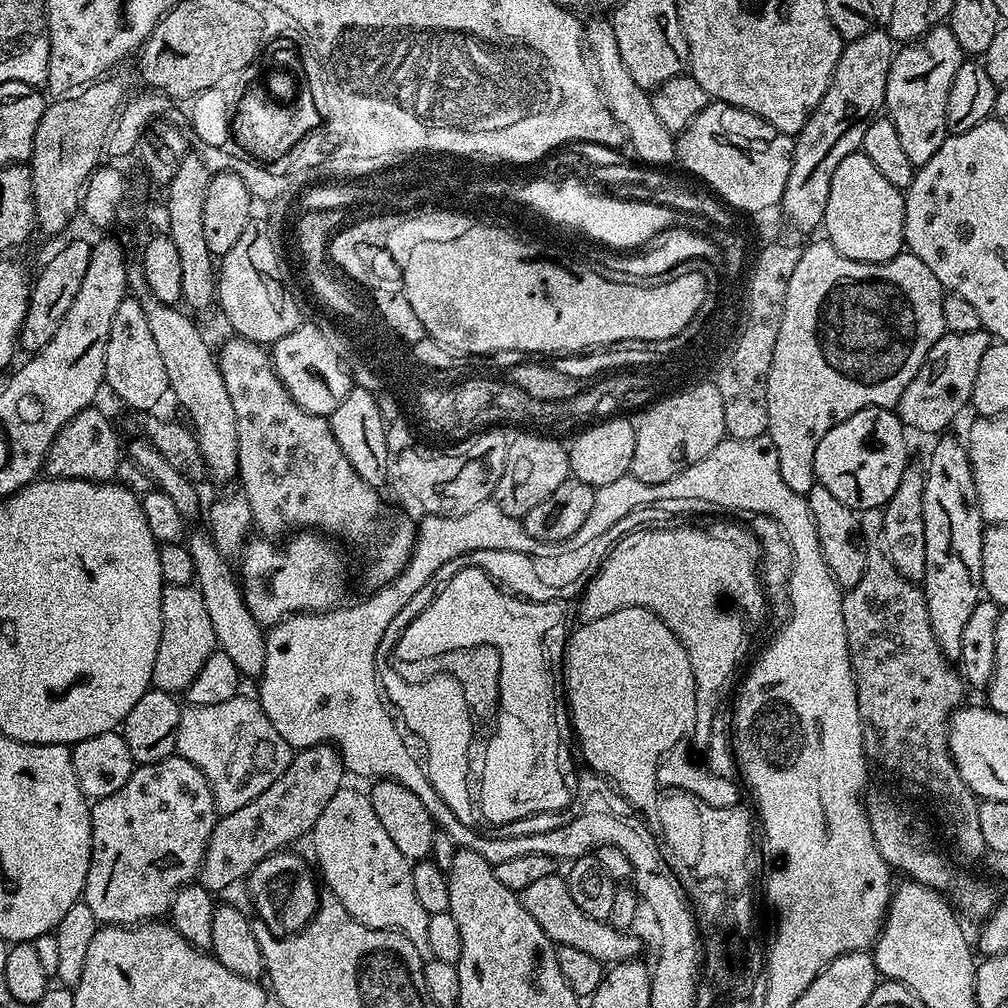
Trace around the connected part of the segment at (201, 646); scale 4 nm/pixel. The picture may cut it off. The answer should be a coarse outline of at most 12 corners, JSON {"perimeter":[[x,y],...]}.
{"perimeter":[[167,585],[151,683],[187,693],[217,648],[200,589]]}

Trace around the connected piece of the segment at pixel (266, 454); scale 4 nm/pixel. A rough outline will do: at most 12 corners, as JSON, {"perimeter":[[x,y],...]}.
{"perimeter":[[265,345],[218,359],[238,426],[238,484],[264,538],[315,530],[376,544],[372,590],[402,574],[416,524],[329,417],[294,402]]}

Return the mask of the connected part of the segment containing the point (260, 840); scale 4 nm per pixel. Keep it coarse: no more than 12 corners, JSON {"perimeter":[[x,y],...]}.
{"perimeter":[[330,744],[217,819],[198,883],[219,894],[311,833],[345,787]]}

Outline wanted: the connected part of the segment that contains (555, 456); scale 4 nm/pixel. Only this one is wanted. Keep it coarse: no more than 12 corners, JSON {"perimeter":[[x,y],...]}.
{"perimeter":[[525,431],[507,441],[494,493],[522,518],[570,479],[568,448]]}

